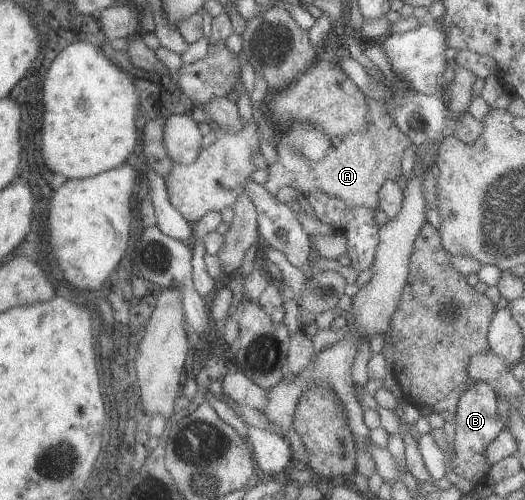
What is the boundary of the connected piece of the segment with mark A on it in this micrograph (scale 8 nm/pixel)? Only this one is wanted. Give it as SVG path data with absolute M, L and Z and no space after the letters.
M366 98L366 103L366 129L359 133L330 137L330 147L318 161L309 162L309 159L293 150L281 134L274 146L277 160L266 167L265 190L270 195L275 195L283 186L291 186L300 194L321 191L338 198L350 208L367 207L375 210L378 206L379 187L382 182L397 180L397 176L401 174L399 159L411 142L395 126L382 103L370 98Z

